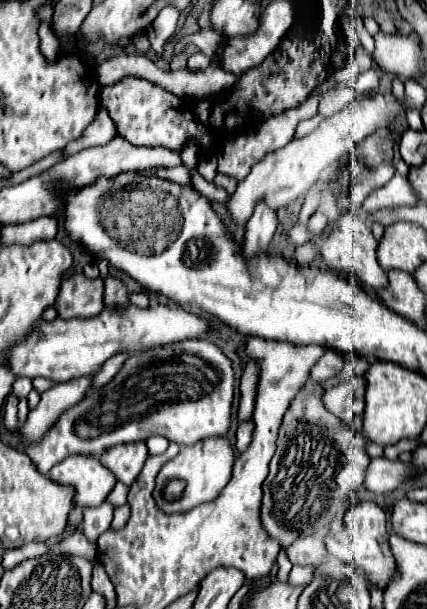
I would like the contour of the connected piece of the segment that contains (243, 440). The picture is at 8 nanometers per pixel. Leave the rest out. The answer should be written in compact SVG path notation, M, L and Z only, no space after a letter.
M251 419L239 423L239 429L237 429L237 445L235 445L239 451L245 451L247 445L251 443L251 429L253 429L253 421Z

